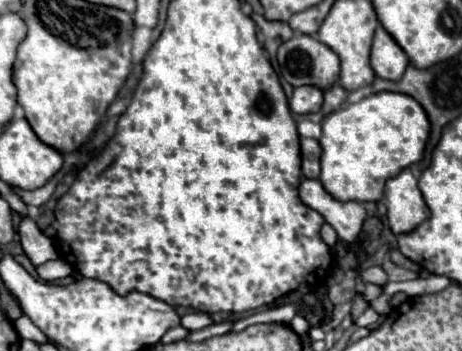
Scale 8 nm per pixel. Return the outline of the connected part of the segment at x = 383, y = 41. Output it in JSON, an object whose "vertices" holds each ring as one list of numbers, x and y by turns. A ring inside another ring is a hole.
{"vertices":[[379,26,373,36,371,66,375,74,385,80,399,80,409,66,407,54,403,52,403,48,399,48,399,44,383,26]]}

